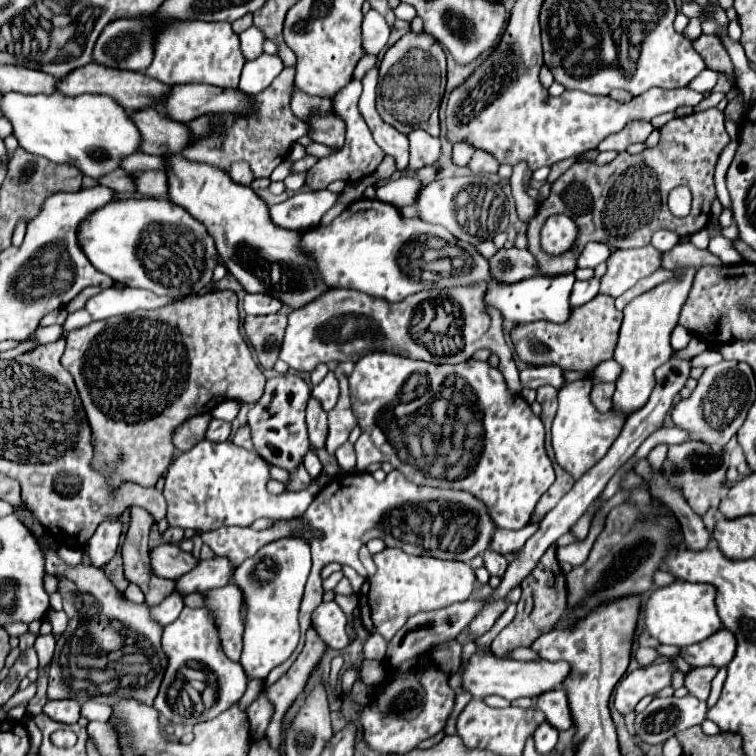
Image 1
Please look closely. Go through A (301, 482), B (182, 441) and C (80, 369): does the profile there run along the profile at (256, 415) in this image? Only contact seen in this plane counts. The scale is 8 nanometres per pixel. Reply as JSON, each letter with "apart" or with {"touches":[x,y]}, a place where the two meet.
{"A":{"touches":[296,467]},"B":"apart","C":{"touches":[262,391]}}

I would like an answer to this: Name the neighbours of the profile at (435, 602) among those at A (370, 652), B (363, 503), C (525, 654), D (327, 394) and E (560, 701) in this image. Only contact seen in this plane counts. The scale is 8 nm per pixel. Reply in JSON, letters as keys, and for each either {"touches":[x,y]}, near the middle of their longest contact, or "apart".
{"A":{"touches":[380,635]},"B":{"touches":[426,555]},"C":"apart","D":"apart","E":"apart"}

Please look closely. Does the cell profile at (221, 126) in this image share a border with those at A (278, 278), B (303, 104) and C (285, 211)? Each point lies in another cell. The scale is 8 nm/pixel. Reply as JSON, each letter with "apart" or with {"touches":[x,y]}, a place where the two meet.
{"A":{"touches":[203,163]},"B":{"touches":[290,105]},"C":"apart"}

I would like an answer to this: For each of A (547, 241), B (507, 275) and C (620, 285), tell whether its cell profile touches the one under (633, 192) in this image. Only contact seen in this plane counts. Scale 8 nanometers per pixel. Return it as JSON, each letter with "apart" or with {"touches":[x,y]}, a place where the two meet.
{"A":{"touches":[568,249]},"B":{"touches":[534,260]},"C":{"touches":[631,248]}}

